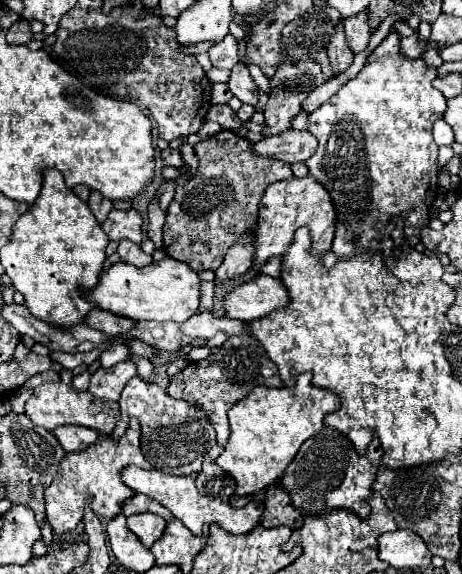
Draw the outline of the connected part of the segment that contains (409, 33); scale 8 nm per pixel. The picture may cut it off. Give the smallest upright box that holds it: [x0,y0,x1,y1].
[395,22,427,58]

